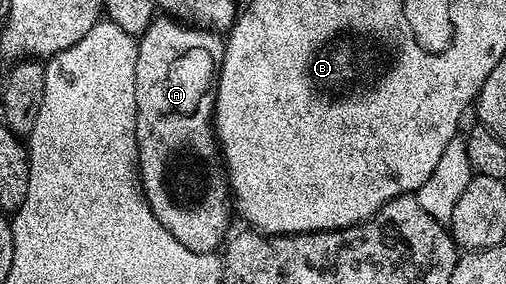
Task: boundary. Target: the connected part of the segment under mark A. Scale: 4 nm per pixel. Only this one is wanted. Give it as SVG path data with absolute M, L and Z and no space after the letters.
M158 16L147 28L147 32L140 35L137 42L137 59L135 60L135 112L137 113L137 169L139 171L139 185L149 203L151 212L187 248L200 254L212 254L226 241L225 229L229 226L229 206L231 210L231 182L219 161L219 139L215 133L215 107L217 105L217 79L221 73L221 64L225 61L225 42L220 33L200 25L184 26L173 16Z

